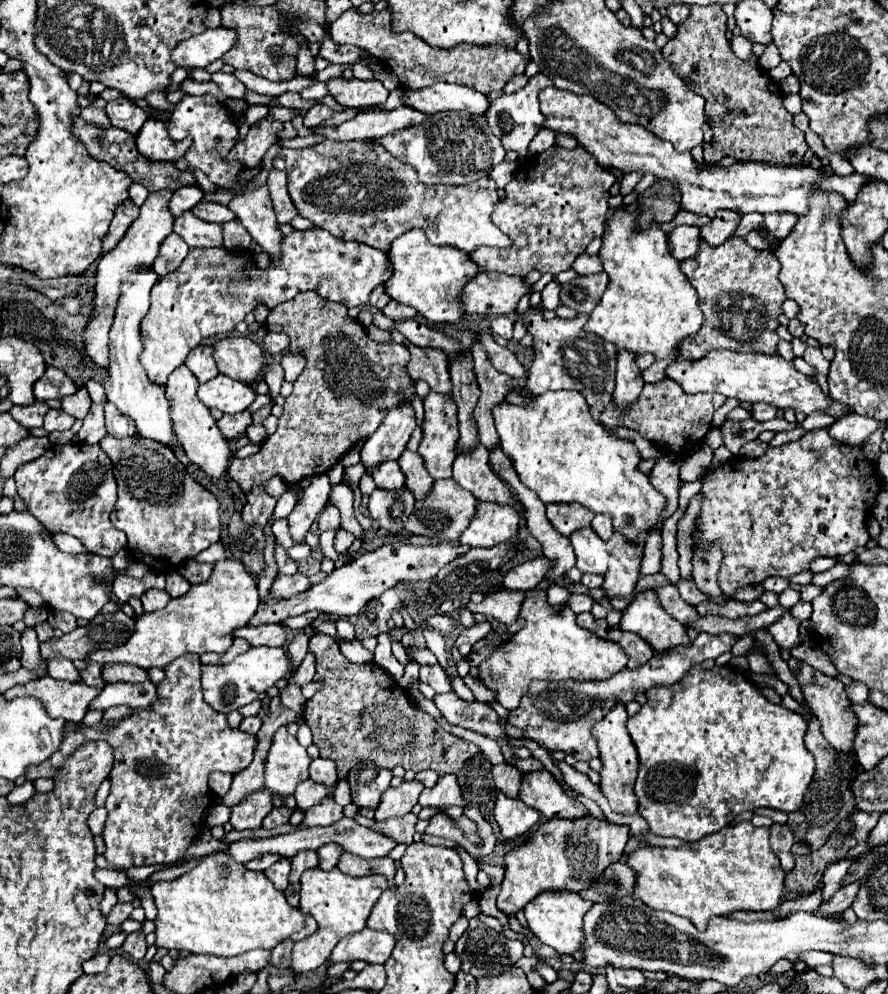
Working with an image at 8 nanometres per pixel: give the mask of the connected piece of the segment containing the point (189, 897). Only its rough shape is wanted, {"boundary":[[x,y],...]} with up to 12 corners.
{"boundary":[[224,851],[154,883],[156,947],[236,957],[316,933]]}

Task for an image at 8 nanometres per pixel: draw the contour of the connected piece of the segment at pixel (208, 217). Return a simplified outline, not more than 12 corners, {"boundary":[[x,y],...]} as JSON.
{"boundary":[[198,203],[192,213],[202,221],[226,223],[236,215],[220,203]]}

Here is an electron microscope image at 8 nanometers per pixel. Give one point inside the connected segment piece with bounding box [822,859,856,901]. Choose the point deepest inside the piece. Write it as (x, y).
(835, 872)

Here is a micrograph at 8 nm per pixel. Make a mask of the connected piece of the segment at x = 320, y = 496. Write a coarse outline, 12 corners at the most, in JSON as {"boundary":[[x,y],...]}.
{"boundary":[[312,477],[304,501],[288,515],[290,535],[304,543],[310,525],[328,503],[330,479]]}

